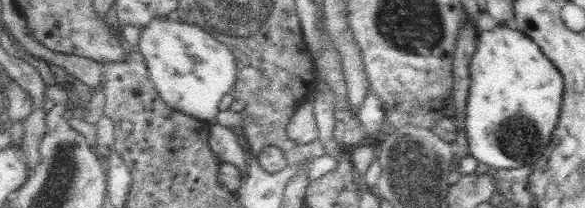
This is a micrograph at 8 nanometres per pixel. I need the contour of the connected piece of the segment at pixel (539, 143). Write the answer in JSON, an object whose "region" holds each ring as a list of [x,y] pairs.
{"region":[[[497,24],[490,31],[481,31],[478,33],[477,47],[472,55],[472,60],[469,62],[470,86],[465,108],[465,129],[469,143],[470,154],[491,167],[497,169],[513,169],[514,167],[533,166],[536,161],[542,156],[546,147],[551,141],[553,130],[556,128],[559,121],[563,101],[563,76],[561,72],[553,65],[553,62],[541,51],[541,48],[522,31],[519,31],[513,25]]]}

